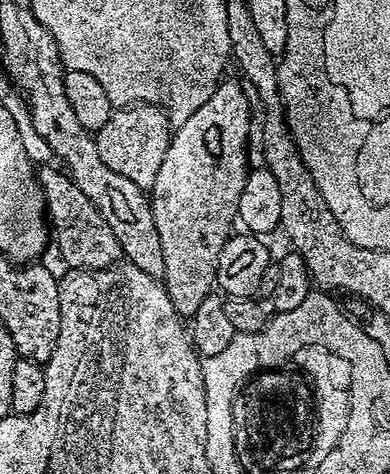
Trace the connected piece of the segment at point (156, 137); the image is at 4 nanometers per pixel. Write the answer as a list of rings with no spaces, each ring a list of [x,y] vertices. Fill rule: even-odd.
[[[133,104],[117,109],[107,124],[94,134],[106,164],[139,186],[155,186],[158,168],[162,168],[162,160],[166,160],[174,133],[173,123],[168,123],[168,118],[169,111],[155,104]]]

